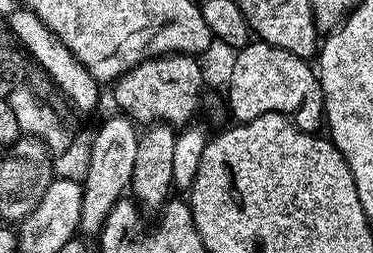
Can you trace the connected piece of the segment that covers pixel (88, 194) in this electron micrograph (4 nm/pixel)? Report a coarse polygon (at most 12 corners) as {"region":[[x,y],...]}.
{"region":[[125,115],[95,131],[80,181],[78,228],[101,234],[129,190],[139,126]]}

